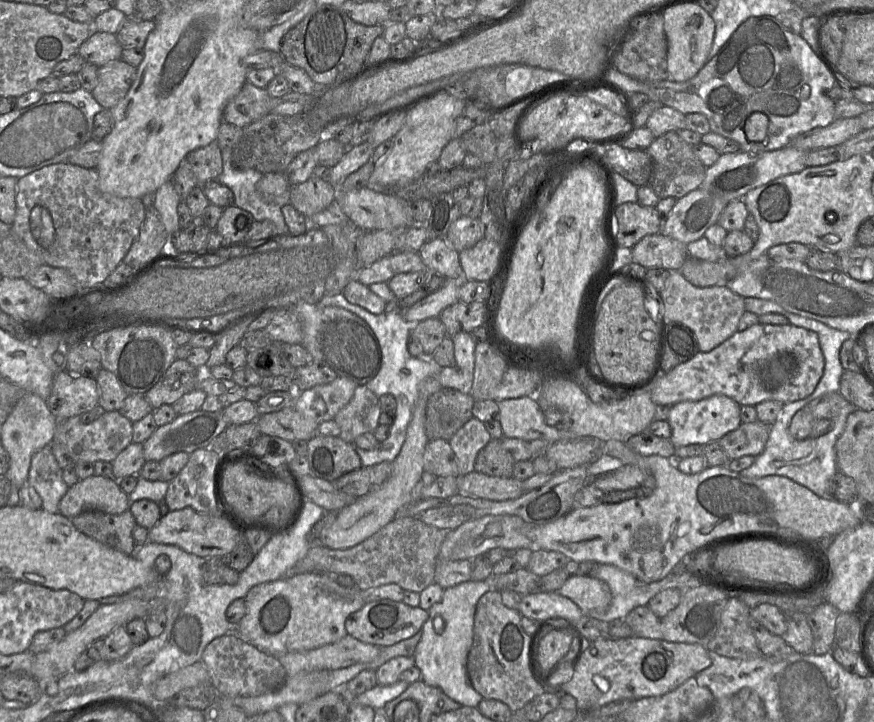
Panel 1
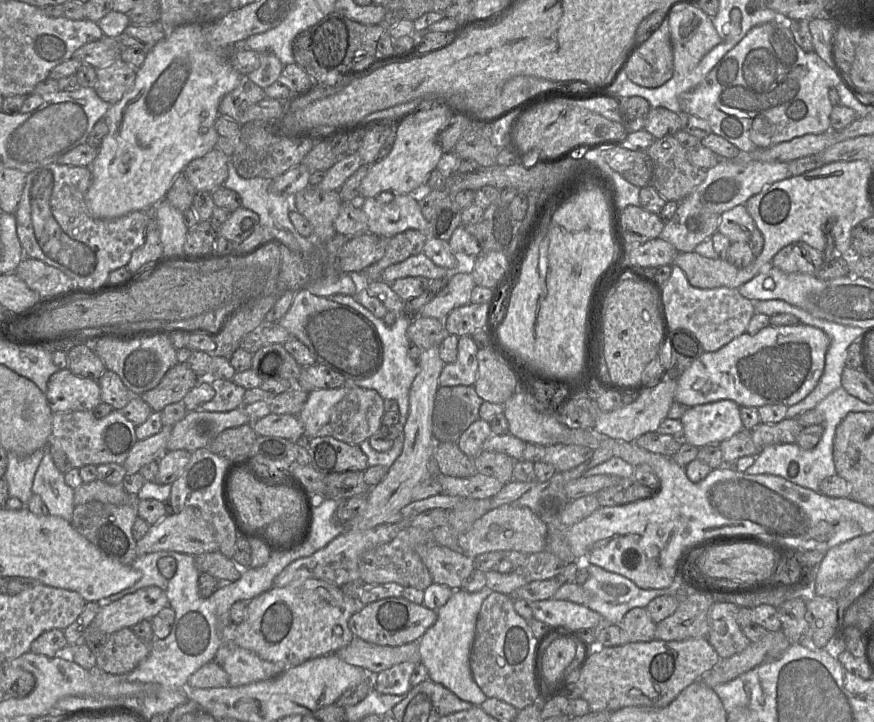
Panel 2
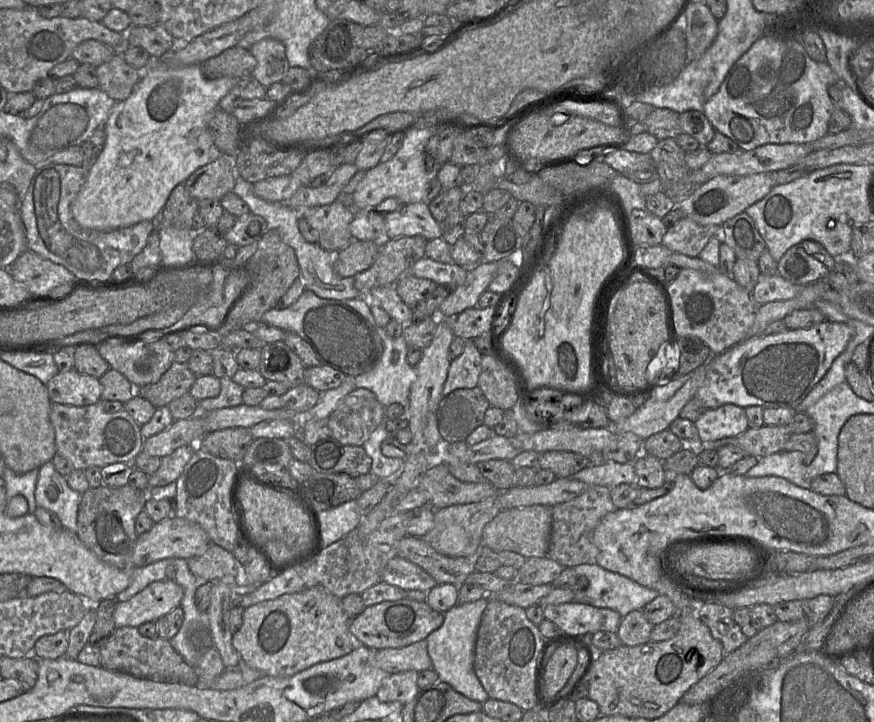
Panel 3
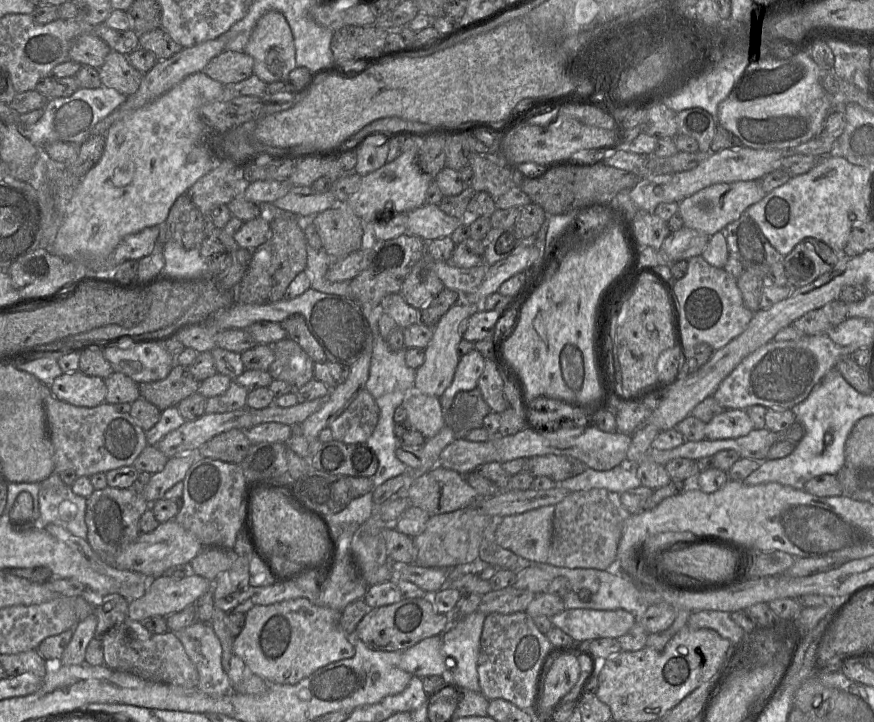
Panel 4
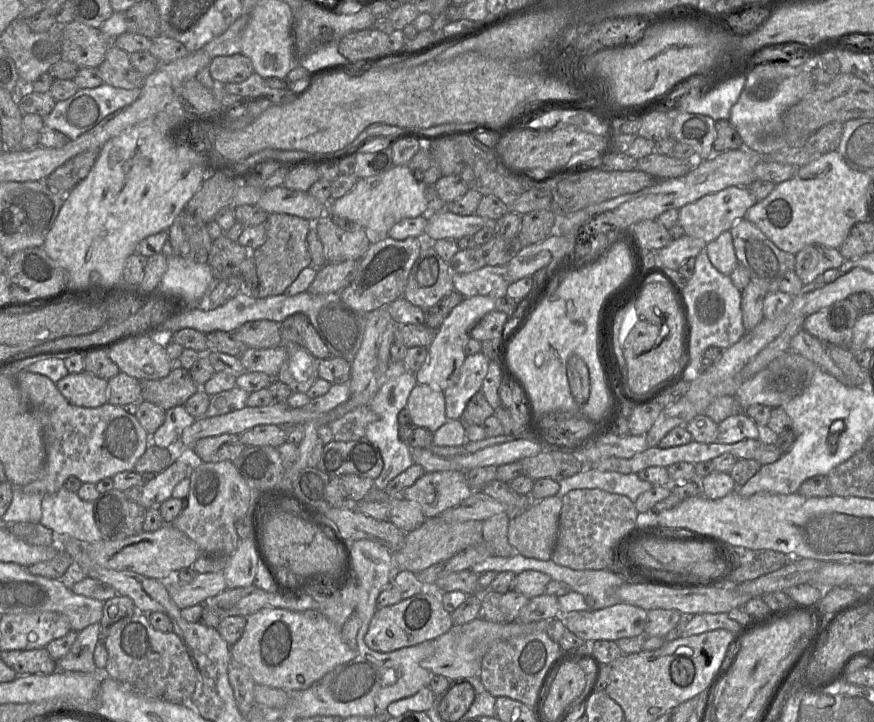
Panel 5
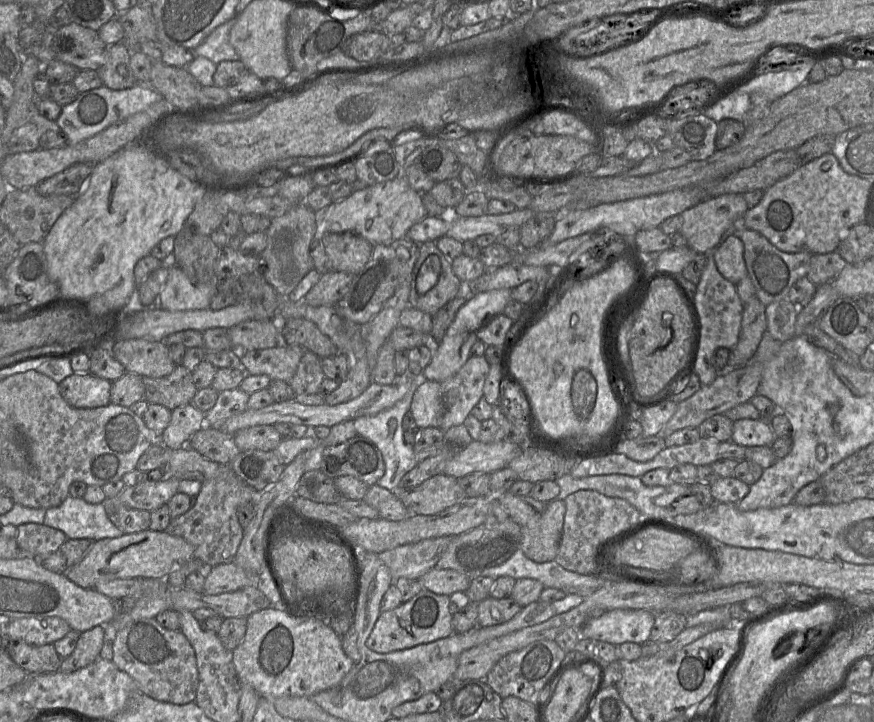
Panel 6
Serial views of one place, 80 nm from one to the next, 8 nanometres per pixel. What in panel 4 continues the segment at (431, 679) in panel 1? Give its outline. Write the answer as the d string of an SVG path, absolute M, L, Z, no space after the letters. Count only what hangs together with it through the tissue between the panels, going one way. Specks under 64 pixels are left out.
M477 610L462 619L451 619L450 626L441 635L448 668L441 677L446 683L481 692L477 666L485 617Z

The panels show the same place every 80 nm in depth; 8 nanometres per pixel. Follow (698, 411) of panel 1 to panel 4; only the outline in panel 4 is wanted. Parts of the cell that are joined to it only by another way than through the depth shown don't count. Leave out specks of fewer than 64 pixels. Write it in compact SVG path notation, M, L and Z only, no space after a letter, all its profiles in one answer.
M725 409L706 423L708 440L739 438L754 429L754 424L744 409Z

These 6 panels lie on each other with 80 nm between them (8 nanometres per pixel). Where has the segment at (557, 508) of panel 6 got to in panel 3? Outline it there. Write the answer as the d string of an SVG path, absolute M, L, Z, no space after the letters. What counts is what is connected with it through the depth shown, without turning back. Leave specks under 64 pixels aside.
M532 505L500 511L483 529L482 545L497 551L512 551L530 557L547 556L552 524L552 506Z

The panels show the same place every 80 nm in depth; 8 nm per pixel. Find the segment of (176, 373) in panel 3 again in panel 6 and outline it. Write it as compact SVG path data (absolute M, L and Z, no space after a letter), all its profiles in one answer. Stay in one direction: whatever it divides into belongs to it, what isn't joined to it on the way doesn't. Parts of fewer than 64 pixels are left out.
M176 365L171 374L162 378L142 377L144 399L169 410L191 403L198 389L192 374L182 365Z

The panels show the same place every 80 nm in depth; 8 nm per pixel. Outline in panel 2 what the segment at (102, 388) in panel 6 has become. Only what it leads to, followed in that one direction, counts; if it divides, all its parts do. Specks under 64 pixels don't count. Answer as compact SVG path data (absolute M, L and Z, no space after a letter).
M58 370L47 384L46 398L52 413L93 411L100 403L97 380Z

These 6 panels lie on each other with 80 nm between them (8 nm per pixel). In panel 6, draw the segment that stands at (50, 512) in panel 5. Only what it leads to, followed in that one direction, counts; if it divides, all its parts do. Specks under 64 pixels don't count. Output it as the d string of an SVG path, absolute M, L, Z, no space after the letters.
M68 496L60 505L46 509L43 524L62 531L67 539L98 541L117 538L123 533L109 520L103 504L90 504L83 498Z

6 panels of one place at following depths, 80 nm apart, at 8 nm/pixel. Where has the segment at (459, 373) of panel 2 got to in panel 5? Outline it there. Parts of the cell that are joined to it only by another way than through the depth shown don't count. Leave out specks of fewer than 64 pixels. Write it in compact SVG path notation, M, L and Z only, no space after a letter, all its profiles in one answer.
M482 352L465 358L458 381L444 390L447 419L460 420L469 400L481 390L489 362Z

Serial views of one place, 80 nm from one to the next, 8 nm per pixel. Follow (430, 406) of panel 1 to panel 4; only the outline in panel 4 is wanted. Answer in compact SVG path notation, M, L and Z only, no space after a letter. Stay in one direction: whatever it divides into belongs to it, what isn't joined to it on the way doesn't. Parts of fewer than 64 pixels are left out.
M478 387L471 391L458 392L453 398L452 402L449 402L446 409L442 406L442 397L444 395L445 392L439 396L444 426L451 429L456 439L465 439L472 430L482 427L485 416L491 412L490 407L484 400L483 395Z

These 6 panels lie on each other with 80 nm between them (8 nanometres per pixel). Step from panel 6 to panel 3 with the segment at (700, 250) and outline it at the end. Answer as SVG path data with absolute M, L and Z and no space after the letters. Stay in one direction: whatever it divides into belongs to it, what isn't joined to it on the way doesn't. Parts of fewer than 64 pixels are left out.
M758 173L747 176L716 176L697 187L687 197L676 200L677 207L687 217L702 226L721 226L726 221L745 212L747 208L762 200L774 187L772 173Z

